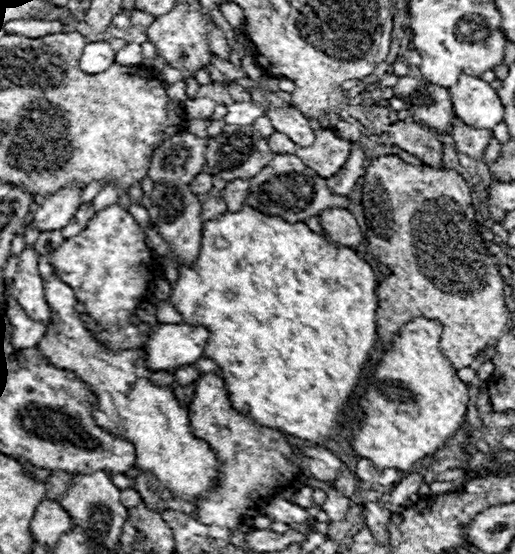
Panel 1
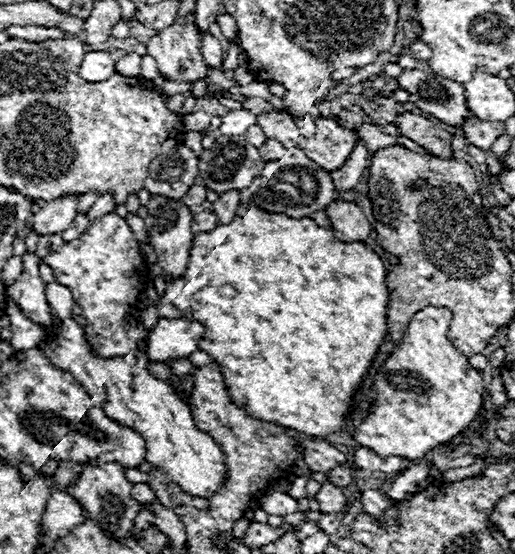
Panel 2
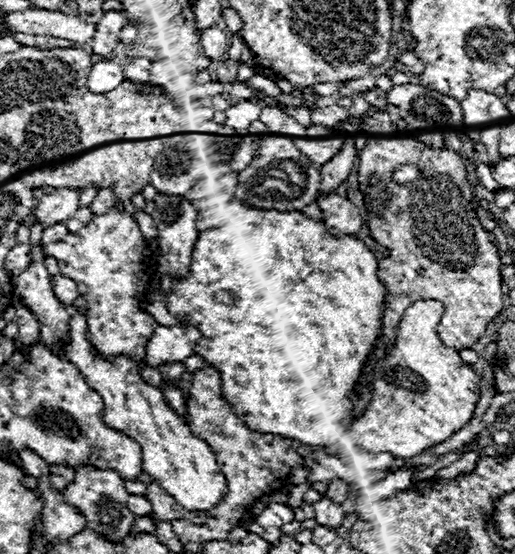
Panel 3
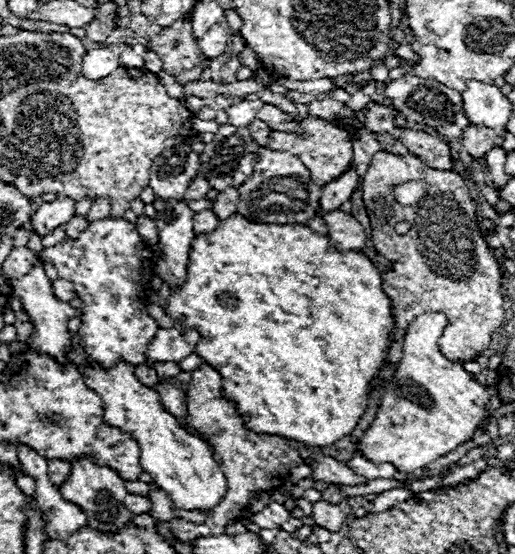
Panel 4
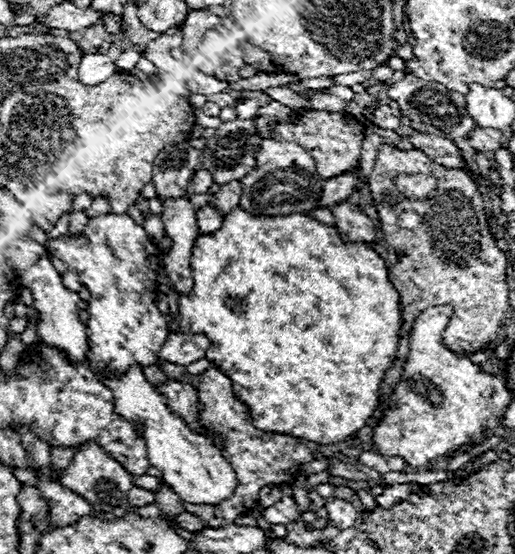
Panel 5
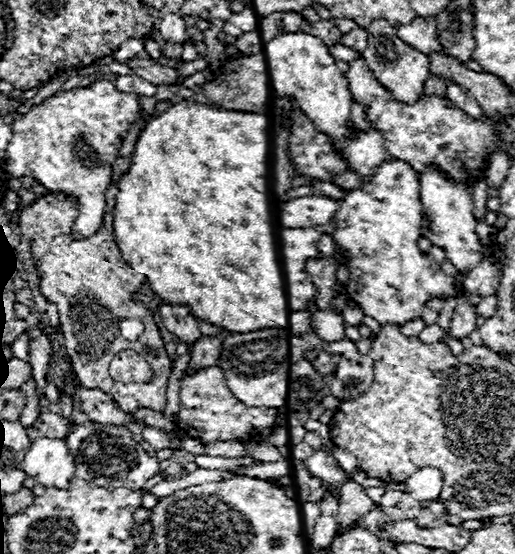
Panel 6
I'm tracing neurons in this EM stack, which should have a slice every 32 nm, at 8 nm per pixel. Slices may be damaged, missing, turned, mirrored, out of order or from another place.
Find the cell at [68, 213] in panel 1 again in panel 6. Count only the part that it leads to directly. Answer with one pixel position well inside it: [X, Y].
[463, 319]

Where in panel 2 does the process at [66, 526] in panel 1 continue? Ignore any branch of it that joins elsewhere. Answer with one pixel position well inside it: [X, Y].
[62, 513]

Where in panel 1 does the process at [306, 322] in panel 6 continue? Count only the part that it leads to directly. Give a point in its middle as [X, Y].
[215, 206]

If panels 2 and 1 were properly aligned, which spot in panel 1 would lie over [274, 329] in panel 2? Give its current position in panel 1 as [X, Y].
[273, 334]

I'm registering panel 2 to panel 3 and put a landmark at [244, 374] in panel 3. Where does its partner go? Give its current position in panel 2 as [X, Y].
[248, 368]

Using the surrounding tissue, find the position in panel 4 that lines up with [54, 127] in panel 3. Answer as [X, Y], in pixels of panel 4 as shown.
[49, 108]

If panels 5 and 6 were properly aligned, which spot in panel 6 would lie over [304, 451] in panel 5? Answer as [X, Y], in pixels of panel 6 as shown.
[211, 93]

